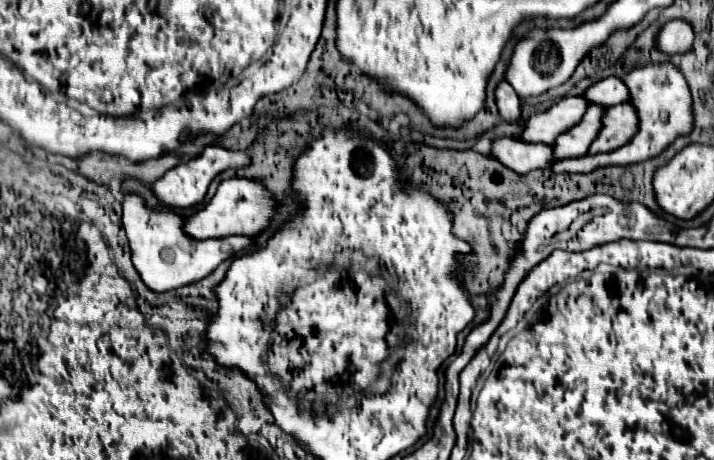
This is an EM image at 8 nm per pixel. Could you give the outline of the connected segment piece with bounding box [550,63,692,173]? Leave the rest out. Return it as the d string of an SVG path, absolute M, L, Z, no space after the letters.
M650 63L646 67L638 67L624 77L624 85L630 91L630 103L636 107L638 115L638 131L628 141L628 145L600 153L596 157L578 157L578 159L564 159L556 161L550 169L554 173L588 173L596 171L596 167L608 165L632 165L648 161L650 157L660 155L674 139L680 135L688 135L692 131L692 99L690 89L686 85L684 75L672 63Z

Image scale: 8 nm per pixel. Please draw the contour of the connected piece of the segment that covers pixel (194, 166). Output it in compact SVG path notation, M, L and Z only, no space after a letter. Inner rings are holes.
M208 145L204 151L170 169L160 181L152 185L152 191L160 201L174 207L192 207L206 197L206 191L212 179L220 173L220 161L216 161L216 153L222 153L218 145Z

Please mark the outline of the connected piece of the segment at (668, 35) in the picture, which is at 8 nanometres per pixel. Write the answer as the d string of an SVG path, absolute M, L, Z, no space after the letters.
M668 21L662 25L662 29L656 35L656 49L674 55L674 53L686 53L692 49L694 43L694 31L686 21Z

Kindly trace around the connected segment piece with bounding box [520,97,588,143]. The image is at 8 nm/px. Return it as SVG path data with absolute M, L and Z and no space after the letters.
M566 97L554 103L550 109L542 113L534 113L520 133L520 141L532 143L552 143L560 133L568 131L568 127L576 125L588 103L582 97Z

